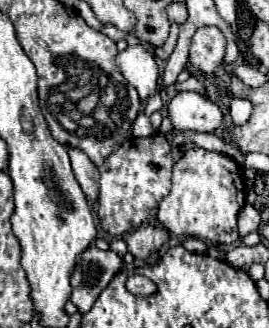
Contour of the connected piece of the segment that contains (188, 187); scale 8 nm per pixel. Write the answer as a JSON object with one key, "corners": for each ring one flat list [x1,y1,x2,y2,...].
{"corners":[[202,147,184,149,184,155,174,163,170,195,158,205,158,221,176,237,220,239,228,235,228,245,238,239,236,217,246,203,246,177,240,165,228,157]]}

